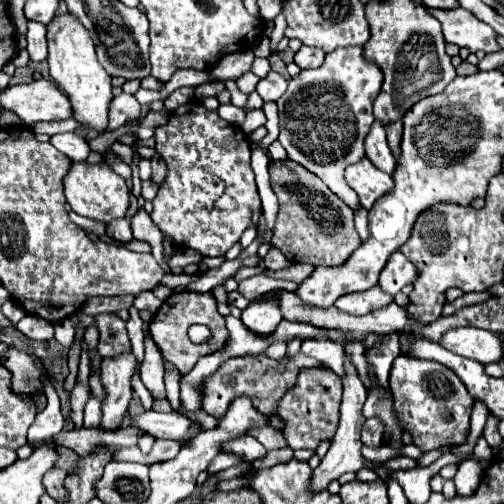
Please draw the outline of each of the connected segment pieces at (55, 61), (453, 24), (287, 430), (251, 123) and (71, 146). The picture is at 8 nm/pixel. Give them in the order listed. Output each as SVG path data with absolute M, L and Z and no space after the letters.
M61 13L55 15L55 19L47 25L47 41L49 41L49 73L55 79L55 83L63 89L63 93L71 101L73 119L89 129L95 129L99 133L107 131L109 127L109 105L113 101L113 85L107 71L97 61L95 45L89 37L89 33L83 29L83 25L71 15Z
M457 7L457 9L429 9L427 11L443 25L443 37L449 43L455 43L459 47L467 47L471 49L471 53L475 51L499 51L499 45L495 41L497 33L483 21L479 21L475 15L471 15L467 9Z
M315 367L311 371L299 373L295 387L287 391L287 395L283 395L277 407L277 417L285 421L285 427L281 429L281 433L287 439L287 445L291 449L315 451L323 441L329 441L335 435L340 418L342 393L341 378L327 367Z
M251 109L249 113L247 113L247 119L245 119L245 123L241 125L241 129L249 135L251 131L255 131L257 127L261 127L261 125L265 125L265 113L263 113L263 109Z
M61 133L51 137L51 145L55 145L63 155L67 155L71 161L83 161L89 155L89 145L83 137L75 133Z

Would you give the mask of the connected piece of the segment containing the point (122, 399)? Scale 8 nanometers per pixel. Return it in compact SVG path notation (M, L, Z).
M133 351L115 355L115 359L105 359L101 363L103 385L107 389L107 399L103 401L103 429L117 429L123 421L127 405L131 401L131 375L135 373L137 357Z

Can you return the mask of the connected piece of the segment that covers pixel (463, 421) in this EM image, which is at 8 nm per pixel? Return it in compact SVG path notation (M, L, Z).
M399 355L389 373L389 389L393 393L395 411L403 429L413 435L413 443L423 451L443 445L461 445L469 435L473 399L461 379L445 365Z

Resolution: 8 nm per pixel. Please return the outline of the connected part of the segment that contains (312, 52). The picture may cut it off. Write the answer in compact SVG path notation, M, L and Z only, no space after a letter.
M301 47L297 53L295 53L295 63L301 67L301 69L313 69L313 67L319 67L325 59L325 53L317 47Z

